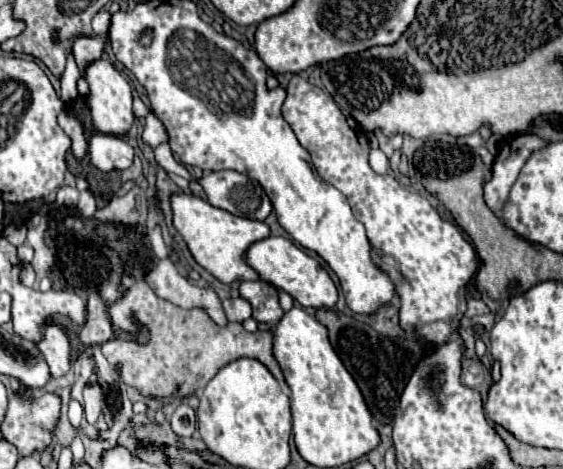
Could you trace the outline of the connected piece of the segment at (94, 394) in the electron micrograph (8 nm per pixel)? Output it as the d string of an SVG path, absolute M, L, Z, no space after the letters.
M86 382L83 389L83 409L87 421L95 423L103 413L104 402L98 382Z

